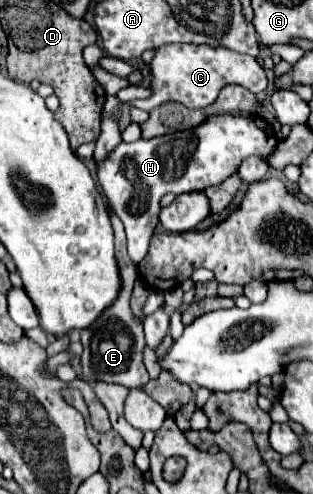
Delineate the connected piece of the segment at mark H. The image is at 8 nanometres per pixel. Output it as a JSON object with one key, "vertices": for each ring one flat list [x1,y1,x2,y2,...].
{"vertices":[[218,115,204,121,198,129,170,133,156,139,140,139,136,143,116,145,106,159,96,167,98,181,104,189,110,209,120,217,128,237,128,253,134,263,148,253,150,239,156,229,160,199,166,193,204,191,210,185,222,183,238,171,244,157,268,157,276,149,276,135,268,121,254,115]]}

